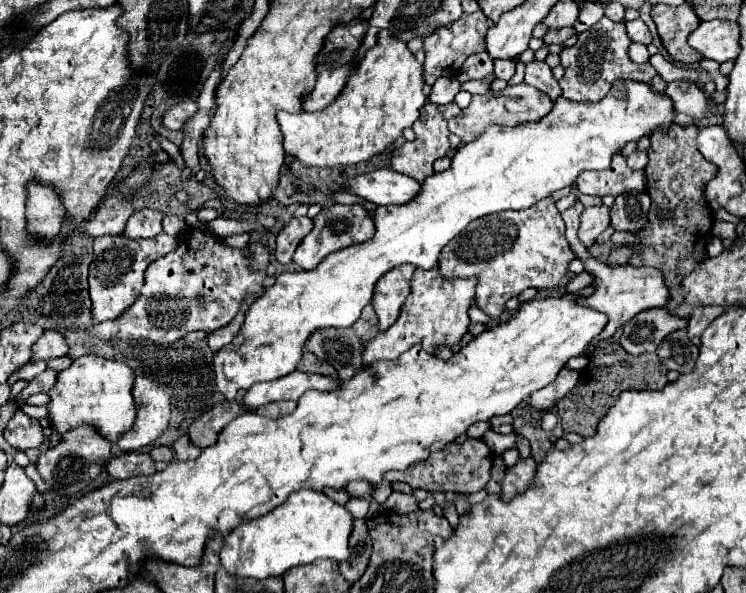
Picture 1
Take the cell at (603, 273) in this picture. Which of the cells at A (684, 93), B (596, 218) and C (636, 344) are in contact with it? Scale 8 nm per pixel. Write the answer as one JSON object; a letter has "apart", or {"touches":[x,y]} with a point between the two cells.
{"A":"apart","B":{"touches":[577,230]},"C":{"touches":[643,310]}}

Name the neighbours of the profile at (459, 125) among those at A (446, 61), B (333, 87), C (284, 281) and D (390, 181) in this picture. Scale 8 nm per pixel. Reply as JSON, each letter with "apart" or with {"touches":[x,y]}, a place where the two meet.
{"A":"apart","B":"apart","C":{"touches":[509,126]},"D":"apart"}

